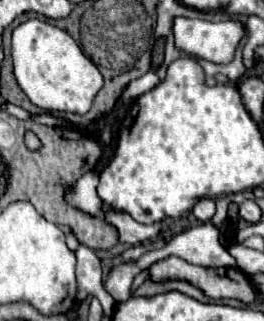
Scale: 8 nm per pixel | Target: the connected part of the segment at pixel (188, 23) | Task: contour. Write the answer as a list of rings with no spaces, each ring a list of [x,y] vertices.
[[[185,16],[173,18],[175,48],[193,58],[203,58],[215,64],[229,64],[245,34],[245,24],[239,20],[211,22]]]

